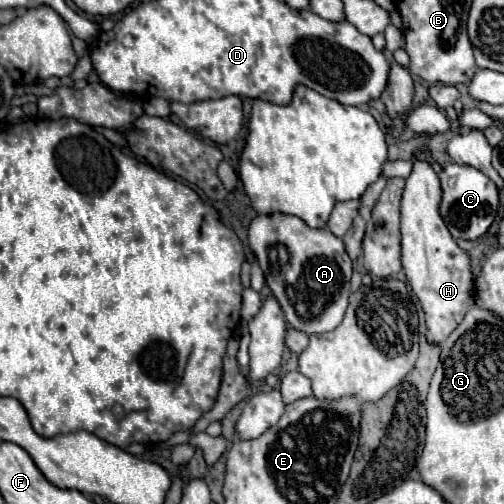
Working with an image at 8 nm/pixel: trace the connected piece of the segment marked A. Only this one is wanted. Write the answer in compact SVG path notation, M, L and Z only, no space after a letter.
M276 214L276 216L258 216L248 228L248 242L266 276L268 288L272 290L276 300L280 300L280 306L284 308L286 320L292 328L298 328L306 334L320 334L330 332L342 322L342 316L348 306L350 276L352 276L352 260L344 248L342 238L332 236L332 232L328 232L326 228L322 230L308 228L296 216Z

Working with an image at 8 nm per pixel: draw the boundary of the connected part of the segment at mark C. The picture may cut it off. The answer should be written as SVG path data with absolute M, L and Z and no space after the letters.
M446 164L444 172L440 172L440 182L442 182L442 204L440 204L440 214L450 230L450 234L456 240L476 240L480 236L484 236L488 232L488 228L492 226L496 214L498 214L498 188L494 186L494 182L484 176L482 172L478 172L472 166L464 166L464 164Z

